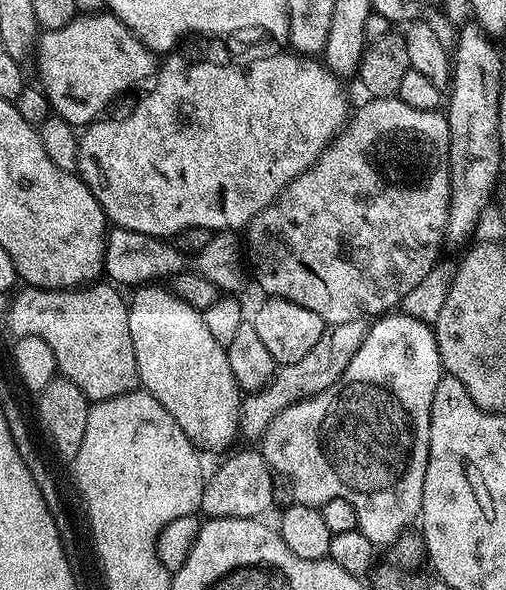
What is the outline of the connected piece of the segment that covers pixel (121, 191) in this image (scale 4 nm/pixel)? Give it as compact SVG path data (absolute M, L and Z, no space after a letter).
M174 52L160 63L155 81L152 83L154 86L138 100L137 107L126 118L105 116L90 122L80 131L76 173L95 196L101 211L114 227L131 232L143 232L147 236L166 240L172 239L183 228L201 227L214 232L237 232L240 231L240 226L241 229L248 227L255 215L267 209L285 186L291 184L291 180L299 177L308 166L312 166L314 160L325 151L325 147L337 137L347 118L345 98L341 95L341 88L337 84L338 77L330 73L328 66L309 56L301 57L293 52L282 52L275 57L250 62L244 69L237 64L222 64L220 61L217 63L217 60L184 62L181 56L180 53Z

